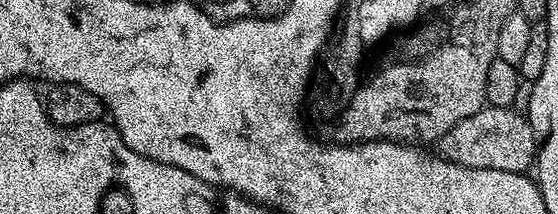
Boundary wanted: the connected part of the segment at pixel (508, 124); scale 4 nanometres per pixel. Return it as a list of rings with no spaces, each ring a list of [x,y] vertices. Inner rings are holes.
[[[485,105],[483,110],[458,120],[438,143],[439,157],[457,162],[466,168],[486,168],[498,172],[528,174],[536,161],[538,143],[527,117],[511,106]],[[440,149],[440,150],[439,150]]]

